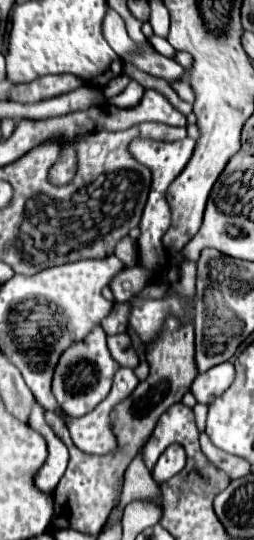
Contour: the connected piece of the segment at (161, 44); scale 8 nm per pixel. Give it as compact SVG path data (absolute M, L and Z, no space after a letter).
M152 35L152 37L150 37L150 43L152 43L152 47L154 47L158 53L162 53L162 55L166 55L166 57L174 57L174 49L172 49L172 45L170 45L164 37Z

